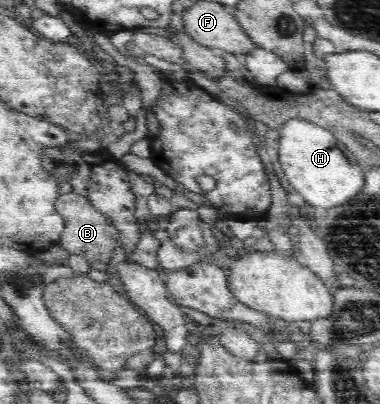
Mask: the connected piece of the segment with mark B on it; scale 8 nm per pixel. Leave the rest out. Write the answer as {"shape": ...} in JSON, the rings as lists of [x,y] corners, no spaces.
{"shape":[[[74,191],[61,194],[55,201],[55,209],[65,220],[65,231],[63,231],[61,239],[59,239],[59,244],[67,249],[70,254],[81,255],[89,264],[95,263],[95,261],[107,263],[107,257],[110,255],[112,247],[116,244],[114,239],[118,235],[116,235],[114,227],[110,225],[110,221],[104,219],[99,211],[91,207],[87,197],[80,196]]]}

